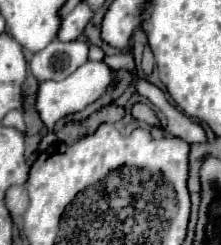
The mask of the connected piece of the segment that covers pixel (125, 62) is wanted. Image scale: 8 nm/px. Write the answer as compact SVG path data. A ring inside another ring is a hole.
M126 51L126 53L106 55L103 62L106 63L112 71L118 71L120 67L134 71L134 57L132 57L132 53L130 53L130 51Z

